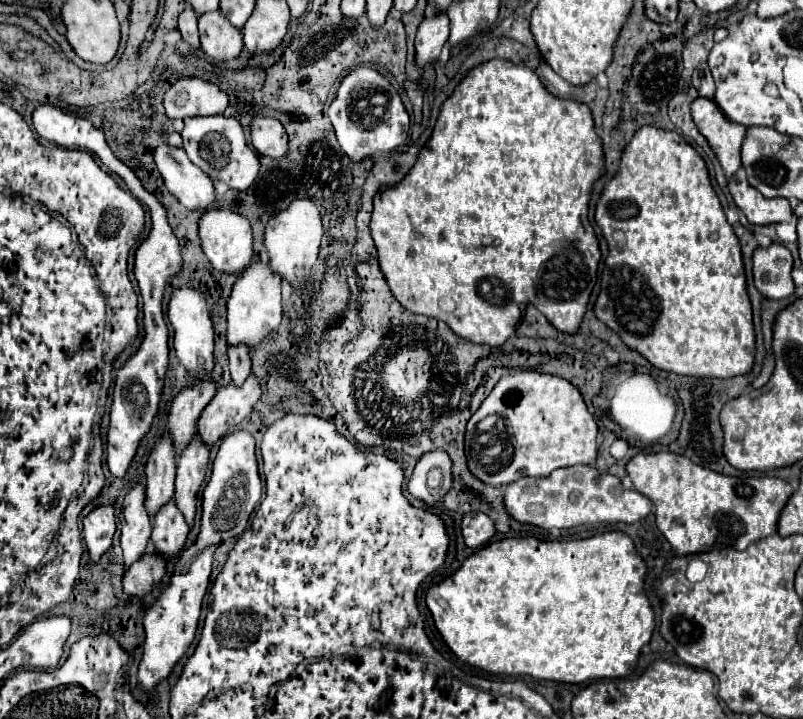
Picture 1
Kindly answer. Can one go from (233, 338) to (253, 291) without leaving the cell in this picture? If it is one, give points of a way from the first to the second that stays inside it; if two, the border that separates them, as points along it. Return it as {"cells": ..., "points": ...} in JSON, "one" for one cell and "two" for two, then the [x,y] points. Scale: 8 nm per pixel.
{"cells":"one","points":[[250,321]]}

